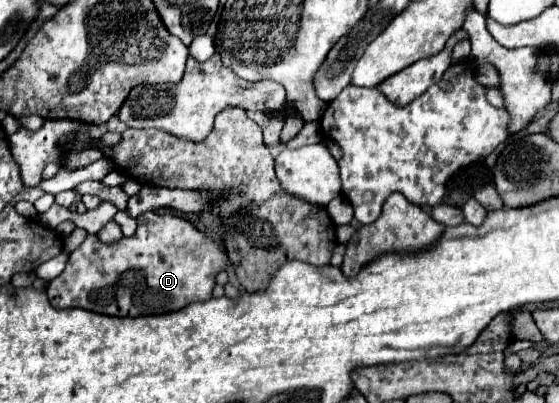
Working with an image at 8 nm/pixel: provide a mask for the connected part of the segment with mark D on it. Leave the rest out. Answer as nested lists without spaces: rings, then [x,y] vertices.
[[[147,211],[143,215],[137,217],[137,231],[133,237],[123,237],[115,243],[101,243],[97,239],[97,235],[87,235],[87,239],[69,255],[69,261],[67,261],[67,267],[65,271],[55,277],[53,281],[47,283],[47,297],[51,301],[51,305],[55,309],[67,309],[67,307],[81,307],[81,309],[89,309],[89,311],[95,311],[95,313],[103,313],[103,315],[117,315],[117,317],[139,317],[139,315],[159,315],[159,313],[169,313],[169,311],[177,311],[189,303],[195,303],[195,301],[209,301],[211,299],[211,291],[215,287],[215,275],[219,269],[225,269],[225,263],[227,263],[227,255],[223,253],[223,249],[207,239],[201,231],[197,231],[189,221],[181,219],[181,217],[175,217],[171,213],[165,213],[165,215],[157,215],[153,211]]]

